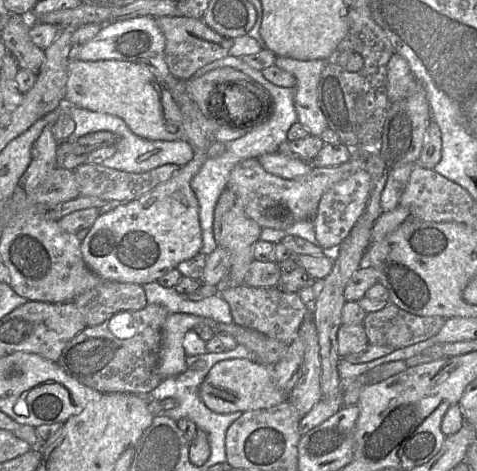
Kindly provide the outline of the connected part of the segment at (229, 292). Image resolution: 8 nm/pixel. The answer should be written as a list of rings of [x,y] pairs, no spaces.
[[[225,285],[219,288],[218,294],[229,304],[233,323],[259,331],[288,346],[299,335],[300,327],[310,308],[301,300],[298,293],[282,292],[277,287]]]

